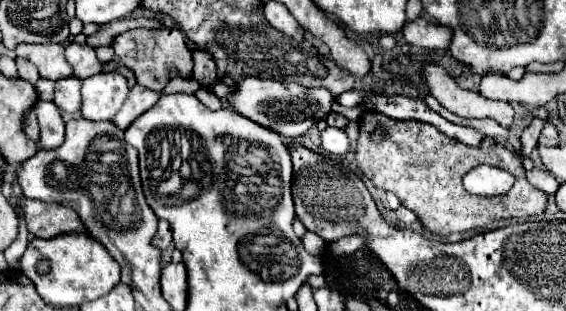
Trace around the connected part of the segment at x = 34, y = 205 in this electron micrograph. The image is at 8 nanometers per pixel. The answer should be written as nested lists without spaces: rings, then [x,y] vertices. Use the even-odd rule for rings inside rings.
[[[20,195],[16,199],[16,207],[24,215],[26,227],[34,237],[50,239],[62,233],[80,231],[86,233],[86,227],[82,227],[82,221],[74,211],[60,203],[42,203],[36,199],[28,199]]]

